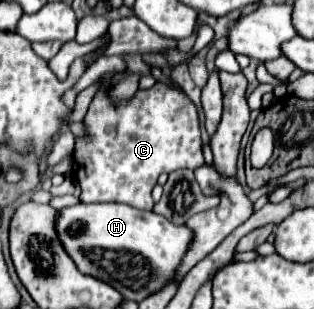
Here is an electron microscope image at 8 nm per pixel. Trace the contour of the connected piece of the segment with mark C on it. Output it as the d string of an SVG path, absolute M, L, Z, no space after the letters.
M106 73L100 77L102 87L94 95L88 113L84 117L86 137L76 137L74 177L82 189L80 201L82 203L114 201L114 203L126 203L136 209L152 209L154 201L150 197L150 191L162 173L172 173L176 169L194 171L204 165L198 111L194 103L188 99L188 95L164 83L156 83L152 89L138 89L134 99L126 99L126 103L114 103L108 95L110 89L116 85L114 77L116 73Z

